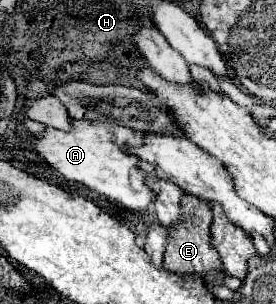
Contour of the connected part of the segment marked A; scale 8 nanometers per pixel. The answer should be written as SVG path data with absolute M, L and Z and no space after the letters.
M73 119L71 131L45 127L45 131L37 133L31 141L31 151L65 179L81 183L110 201L125 205L122 206L124 209L138 211L149 209L153 205L155 195L151 195L151 189L147 189L145 185L147 175L135 167L139 159L123 153L121 145L139 145L139 137L141 135L137 135L133 129L121 127L119 123Z

